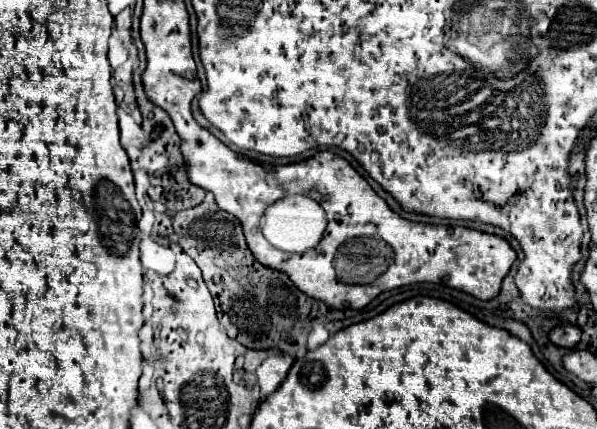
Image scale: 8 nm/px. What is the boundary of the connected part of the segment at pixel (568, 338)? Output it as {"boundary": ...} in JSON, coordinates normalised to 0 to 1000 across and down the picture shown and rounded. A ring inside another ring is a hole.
{"boundary":[[[946,755],[946,760],[930,760],[920,774],[920,793],[930,807],[943,807],[943,811],[963,811],[966,797],[973,793],[973,769],[966,760]]]}

